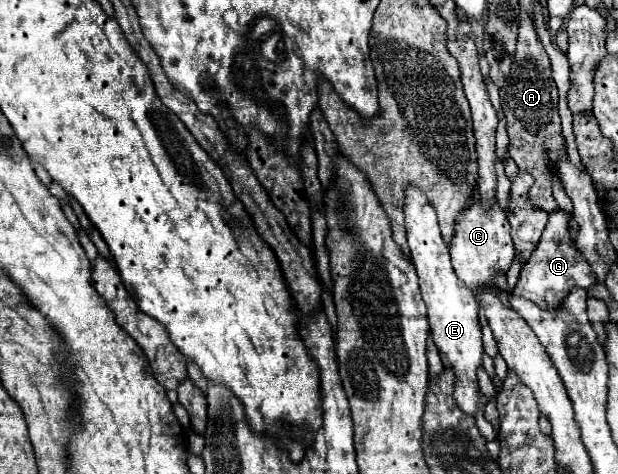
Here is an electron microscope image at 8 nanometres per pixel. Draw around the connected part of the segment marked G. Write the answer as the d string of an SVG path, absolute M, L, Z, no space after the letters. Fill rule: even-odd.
M561 209L553 211L549 215L549 221L541 235L539 245L531 253L529 261L525 261L521 267L521 275L513 289L513 297L529 299L535 305L539 305L539 309L545 309L547 313L557 313L557 311L561 311L563 301L571 293L573 287L589 289L593 285L595 285L595 277L589 269L589 263L575 249L575 243L569 235L569 215Z

